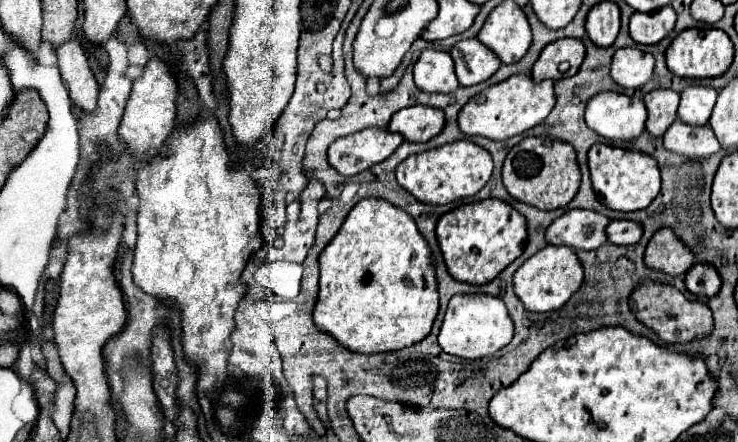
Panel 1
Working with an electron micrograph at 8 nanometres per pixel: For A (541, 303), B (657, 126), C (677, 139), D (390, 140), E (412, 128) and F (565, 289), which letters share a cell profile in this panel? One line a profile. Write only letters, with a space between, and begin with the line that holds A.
A F
B
C
D
E

